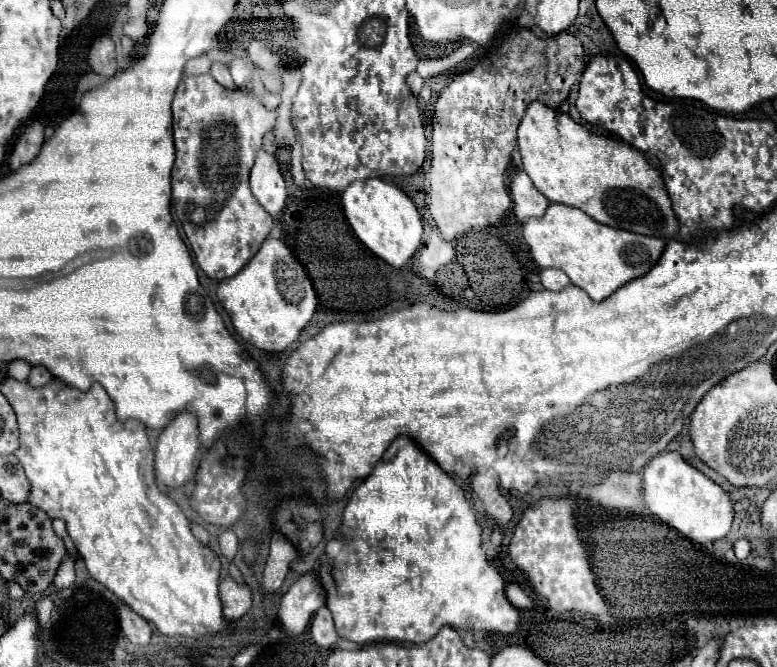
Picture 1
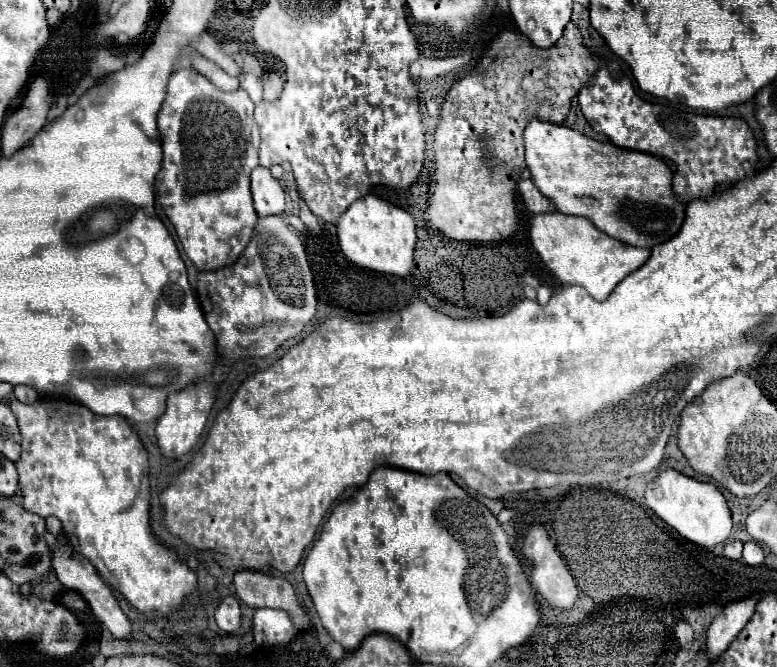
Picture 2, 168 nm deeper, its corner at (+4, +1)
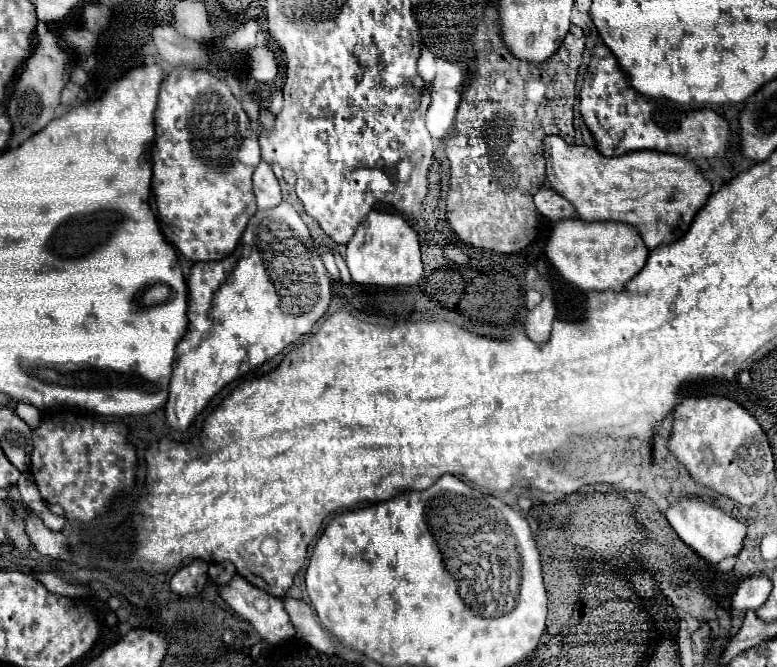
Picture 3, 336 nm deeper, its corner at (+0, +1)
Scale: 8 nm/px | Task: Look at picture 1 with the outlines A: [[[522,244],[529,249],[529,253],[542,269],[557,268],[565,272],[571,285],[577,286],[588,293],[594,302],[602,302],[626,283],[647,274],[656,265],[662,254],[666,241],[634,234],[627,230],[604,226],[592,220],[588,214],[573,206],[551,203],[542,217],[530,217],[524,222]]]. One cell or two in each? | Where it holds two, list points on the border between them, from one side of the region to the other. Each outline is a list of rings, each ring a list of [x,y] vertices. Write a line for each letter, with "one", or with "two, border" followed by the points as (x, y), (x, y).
A: one

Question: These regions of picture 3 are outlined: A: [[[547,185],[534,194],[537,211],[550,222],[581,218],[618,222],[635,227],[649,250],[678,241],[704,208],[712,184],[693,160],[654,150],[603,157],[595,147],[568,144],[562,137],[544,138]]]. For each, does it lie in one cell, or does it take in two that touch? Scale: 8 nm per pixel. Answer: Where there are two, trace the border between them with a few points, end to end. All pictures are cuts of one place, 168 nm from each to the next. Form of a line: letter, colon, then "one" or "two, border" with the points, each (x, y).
A: two, border (547, 186), (561, 194), (574, 207), (578, 216)

